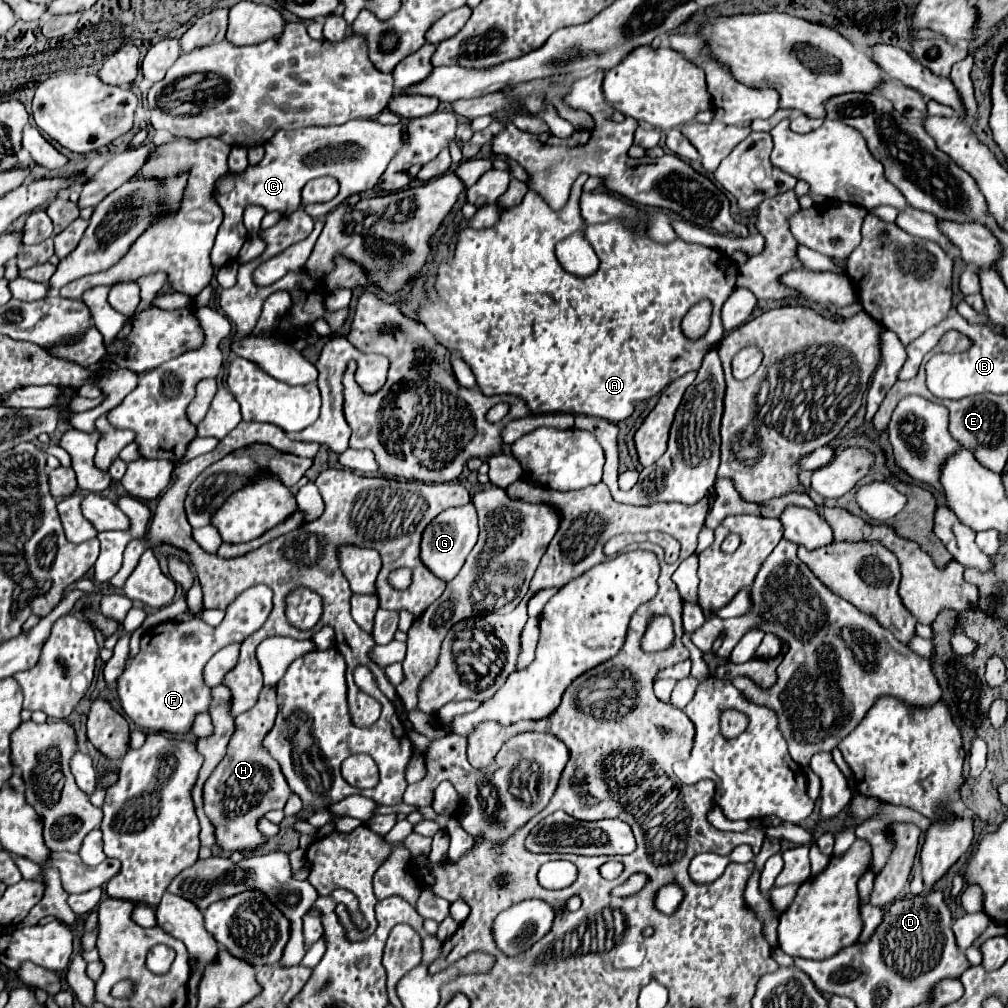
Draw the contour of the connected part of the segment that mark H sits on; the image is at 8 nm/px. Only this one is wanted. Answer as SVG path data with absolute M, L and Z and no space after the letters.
M264 687L258 703L236 717L236 733L230 739L228 753L204 785L204 811L216 827L216 845L224 851L246 851L264 845L266 837L256 829L256 821L266 811L284 809L292 793L278 761L262 745L274 725L276 709L276 687Z

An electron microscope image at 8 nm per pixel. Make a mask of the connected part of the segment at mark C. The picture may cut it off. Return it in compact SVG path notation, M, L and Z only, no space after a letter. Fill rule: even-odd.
M356 119L344 125L334 127L304 127L294 131L278 131L274 139L264 143L264 159L256 167L248 167L244 175L228 173L216 183L216 199L224 211L224 223L216 235L216 243L212 247L212 265L220 269L228 261L238 257L238 251L247 239L247 230L243 224L243 212L246 205L260 205L268 213L280 211L284 217L294 213L302 205L302 187L316 177L336 177L340 181L340 193L328 203L322 205L306 205L304 211L312 217L324 217L334 207L338 207L344 199L354 193L364 193L372 189L382 177L388 161L402 147L402 137L406 127L398 125L382 125L376 119Z

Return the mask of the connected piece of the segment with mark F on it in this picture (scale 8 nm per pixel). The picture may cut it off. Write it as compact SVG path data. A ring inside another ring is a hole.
M254 585L246 589L242 595L236 597L234 603L226 609L226 617L218 627L206 625L202 619L192 619L192 621L166 621L142 635L140 641L140 653L128 663L124 673L118 677L118 699L124 709L124 713L142 729L148 731L164 731L164 733L188 733L192 729L192 723L198 713L208 713L210 703L212 703L212 689L202 681L202 671L204 665L212 659L216 651L222 647L234 643L234 641L244 641L250 633L258 631L264 621L268 619L268 613L273 607L272 590L266 585ZM190 633L186 639L184 635Z

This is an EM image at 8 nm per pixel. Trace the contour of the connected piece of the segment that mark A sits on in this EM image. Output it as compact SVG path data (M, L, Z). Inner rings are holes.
M580 175L572 187L570 199L568 203L560 209L560 211L552 211L548 207L548 203L536 193L530 191L526 193L524 201L518 207L506 209L502 213L502 219L490 227L490 229L468 229L462 231L458 235L458 243L456 243L456 255L452 259L452 263L444 263L438 267L438 279L436 279L436 289L440 299L434 303L426 303L420 305L420 315L418 321L426 323L426 327L438 337L440 343L444 343L450 351L458 351L462 355L462 359L470 365L472 373L476 375L478 387L484 395L500 395L500 393L512 393L522 397L532 413L572 413L572 415L592 415L592 417L602 417L610 423L618 423L626 417L632 415L636 403L650 399L654 395L660 395L662 389L666 385L670 385L674 379L678 379L680 375L688 373L688 371L696 371L702 365L702 357L710 347L716 347L720 343L720 339L724 337L724 327L720 321L720 309L724 305L724 301L728 299L728 295L734 291L736 287L736 277L738 277L738 265L724 253L704 247L704 245L696 245L696 243L684 243L680 239L676 239L676 243L670 245L662 245L656 243L652 239L648 239L644 233L636 233L634 229L622 225L620 221L608 221L608 223L596 223L596 225L588 225L588 243L592 245L594 251L598 251L600 257L600 265L598 265L598 273L582 279L576 275L570 275L568 271L562 269L562 265L558 263L556 255L554 255L554 247L558 241L570 237L574 231L580 231L584 225L584 219L578 211L578 199L582 195L582 187L586 183L588 175ZM708 299L712 303L712 317L710 317L710 329L700 337L700 339L688 339L682 333L682 317L688 313L688 309L692 305L696 305L698 301Z

